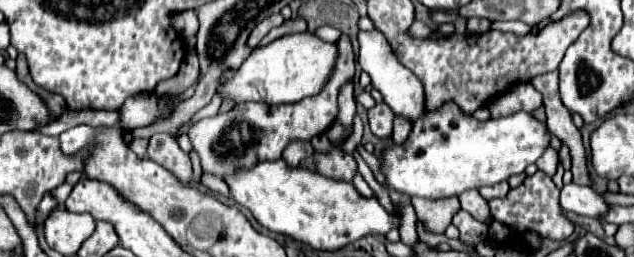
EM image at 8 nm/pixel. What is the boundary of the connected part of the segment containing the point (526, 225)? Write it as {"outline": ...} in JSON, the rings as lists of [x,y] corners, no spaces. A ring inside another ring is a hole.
{"outline":[[[543,171],[525,177],[525,181],[517,189],[511,189],[507,197],[491,199],[489,207],[495,221],[501,221],[513,229],[511,241],[517,241],[523,231],[535,231],[541,237],[551,237],[551,239],[565,239],[573,233],[573,223],[561,213],[559,207],[559,189],[551,181],[551,177],[545,175]]]}

